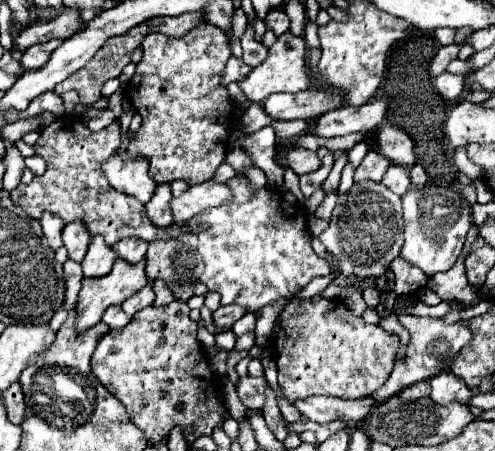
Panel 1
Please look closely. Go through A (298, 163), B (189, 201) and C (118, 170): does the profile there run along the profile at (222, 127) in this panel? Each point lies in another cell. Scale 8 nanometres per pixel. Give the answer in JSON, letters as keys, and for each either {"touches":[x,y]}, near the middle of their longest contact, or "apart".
{"A":"apart","B":{"touches":[200,182]},"C":{"touches":[148,164]}}

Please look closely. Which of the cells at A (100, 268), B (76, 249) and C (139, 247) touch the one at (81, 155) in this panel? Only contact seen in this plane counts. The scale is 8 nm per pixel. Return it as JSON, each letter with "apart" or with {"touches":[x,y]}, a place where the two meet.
{"A":{"touches":[104,239]},"B":{"touches":[84,223]},"C":{"touches":[131,236]}}

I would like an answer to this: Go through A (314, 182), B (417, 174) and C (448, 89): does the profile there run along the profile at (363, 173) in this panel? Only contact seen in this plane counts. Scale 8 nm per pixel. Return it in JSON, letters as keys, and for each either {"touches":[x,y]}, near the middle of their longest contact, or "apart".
{"A":"apart","B":"apart","C":"apart"}

